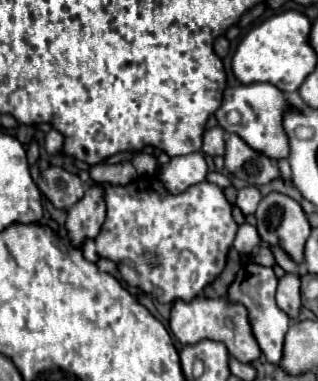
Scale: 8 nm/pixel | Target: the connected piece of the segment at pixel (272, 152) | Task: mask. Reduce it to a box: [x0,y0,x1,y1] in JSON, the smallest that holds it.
[215,84,291,160]

